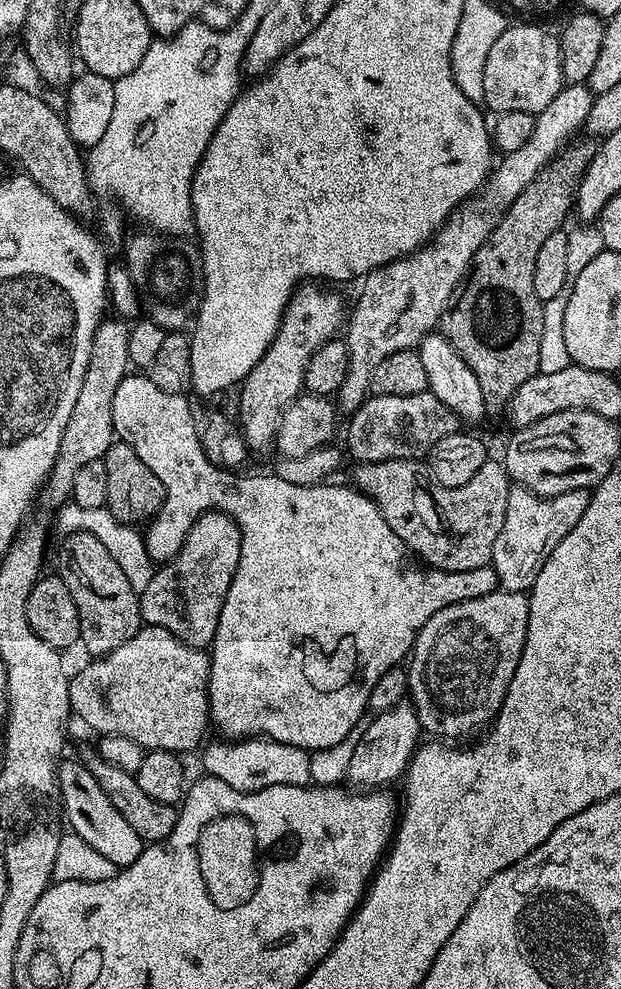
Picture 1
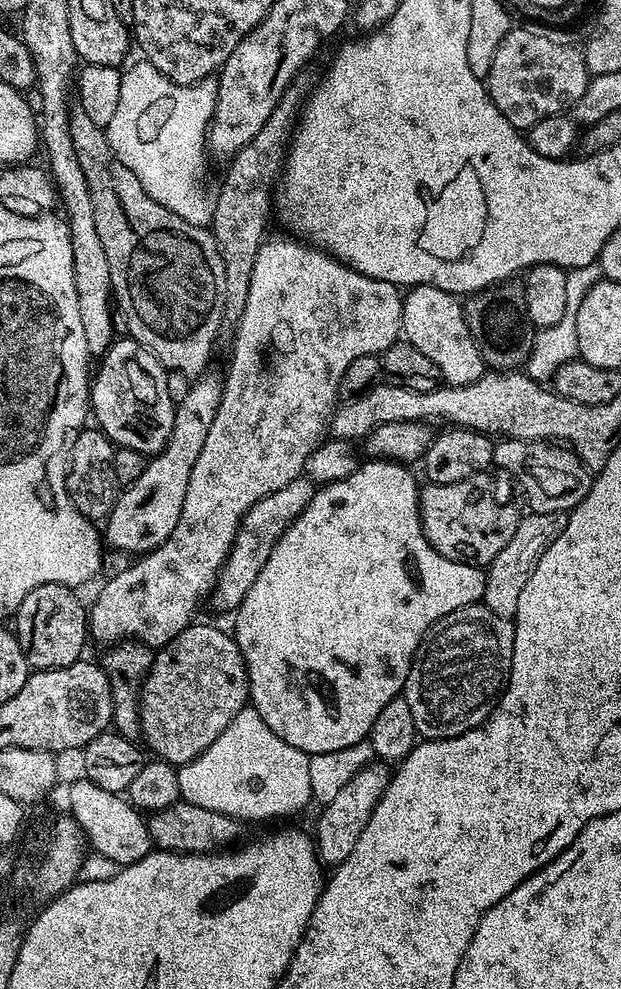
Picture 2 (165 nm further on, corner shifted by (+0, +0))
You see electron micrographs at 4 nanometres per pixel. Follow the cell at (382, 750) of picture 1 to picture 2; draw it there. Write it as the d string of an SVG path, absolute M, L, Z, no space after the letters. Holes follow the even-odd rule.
M371 762L357 776L350 778L346 786L342 786L338 798L333 798L329 804L319 809L320 817L316 820L314 843L321 865L335 866L350 858L350 850L354 850L362 830L366 830L366 822L370 822L370 814L382 798L389 779L390 768L387 763Z

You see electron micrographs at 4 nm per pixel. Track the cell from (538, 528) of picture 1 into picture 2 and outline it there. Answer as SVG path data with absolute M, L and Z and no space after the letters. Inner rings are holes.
M529 511L521 515L518 522L518 530L514 530L514 538L498 550L498 554L488 565L484 572L484 599L482 603L494 614L502 618L512 620L518 610L518 597L522 594L522 589L526 587L526 582L530 582L530 574L534 574L534 566L542 558L542 554L562 534L562 530L568 521L567 515L562 512L556 513L536 513Z

